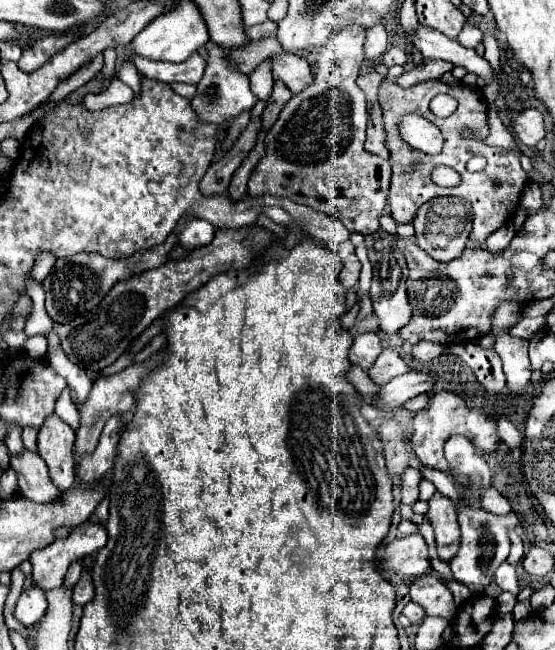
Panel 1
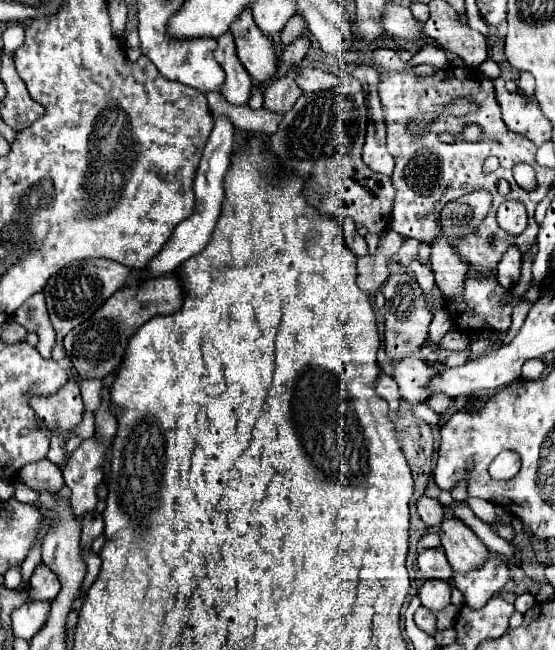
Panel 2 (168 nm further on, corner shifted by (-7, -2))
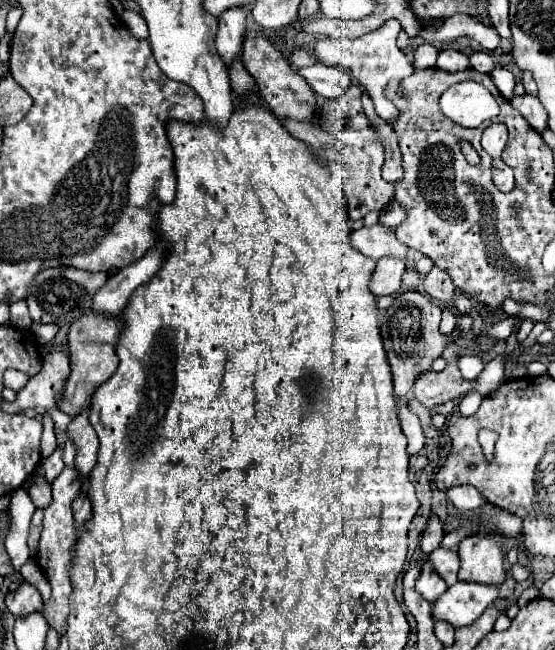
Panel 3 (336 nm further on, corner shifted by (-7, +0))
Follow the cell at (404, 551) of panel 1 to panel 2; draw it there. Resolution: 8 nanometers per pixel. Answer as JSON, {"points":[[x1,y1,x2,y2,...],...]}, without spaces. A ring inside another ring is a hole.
{"points":[[424,549,418,555,418,569,426,577,434,577,434,579,450,581,454,577,454,571,452,571,452,567,450,567,442,549]]}

